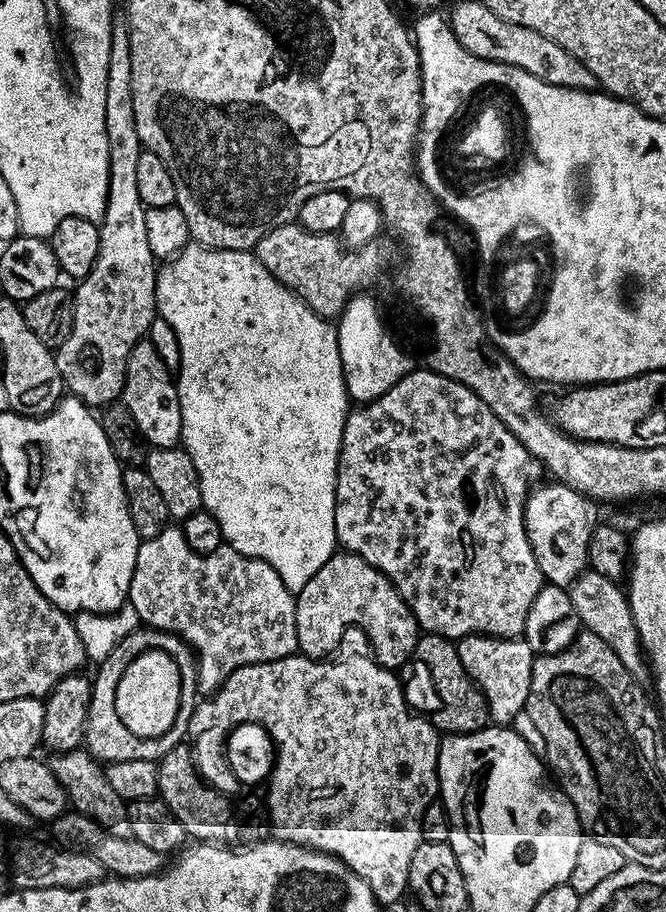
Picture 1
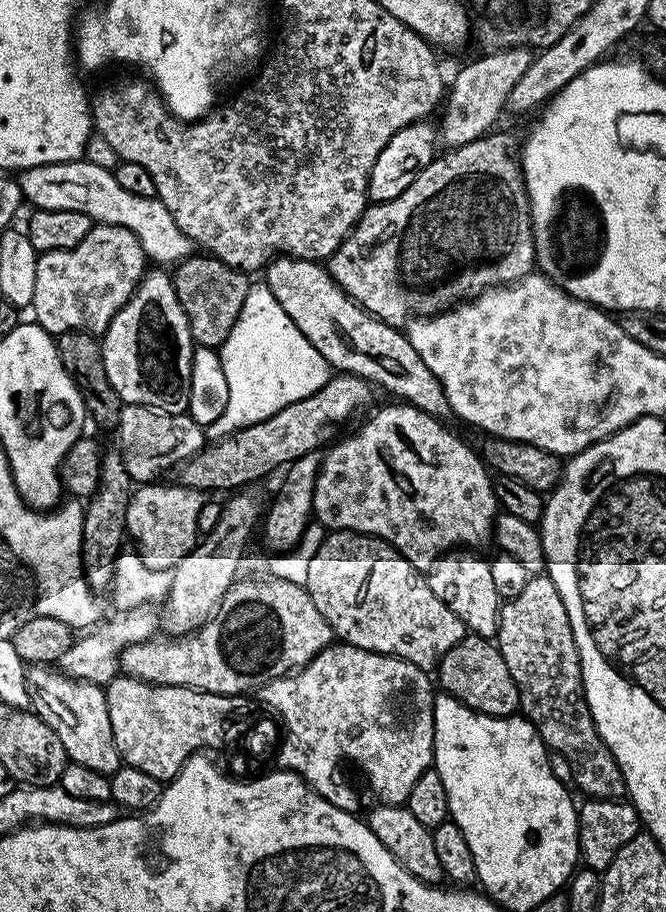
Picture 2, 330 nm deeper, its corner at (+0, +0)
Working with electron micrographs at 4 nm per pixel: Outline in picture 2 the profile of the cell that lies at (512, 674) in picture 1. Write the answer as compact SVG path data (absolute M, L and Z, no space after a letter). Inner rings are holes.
M449 550L427 569L426 579L430 590L434 590L434 595L442 598L442 602L446 602L446 606L458 614L471 635L492 638L498 630L502 601L490 574L489 561L476 555L480 554L472 550Z

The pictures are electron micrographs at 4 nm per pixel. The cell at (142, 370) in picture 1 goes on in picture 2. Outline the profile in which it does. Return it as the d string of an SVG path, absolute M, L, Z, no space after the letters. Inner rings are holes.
M145 271L134 294L114 314L102 337L106 378L124 404L141 404L170 414L187 412L190 402L191 362L194 343L187 316L167 271Z

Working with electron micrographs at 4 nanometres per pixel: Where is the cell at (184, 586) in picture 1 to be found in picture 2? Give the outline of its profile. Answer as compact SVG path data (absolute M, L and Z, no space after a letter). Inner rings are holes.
M153 482L151 484L139 485L133 491L130 498L130 506L126 510L126 532L133 540L134 551L140 556L142 562L150 570L167 572L175 568L178 561L184 557L188 551L195 548L198 543L198 514L202 503L202 493L193 488L184 488L179 482L164 484L165 482Z

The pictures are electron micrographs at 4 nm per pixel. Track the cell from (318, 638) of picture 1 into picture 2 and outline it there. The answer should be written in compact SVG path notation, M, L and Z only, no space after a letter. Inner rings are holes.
M336 530L325 535L324 541L320 543L318 550L314 554L314 558L310 558L310 571L306 573L306 582L303 587L307 588L310 598L314 598L314 606L318 606L318 614L322 614L322 618L326 618L326 622L332 627L333 633L343 643L358 646L362 650L380 652L384 656L396 656L400 660L405 660L425 670L435 669L439 665L440 659L451 648L458 646L458 642L466 634L465 626L458 618L458 614L454 614L454 610L450 610L450 606L446 606L446 602L442 602L442 598L437 598L434 595L434 590L430 590L428 581L422 575L421 569L415 568L401 552L396 551L385 540L377 540L375 536L365 536L363 532Z

